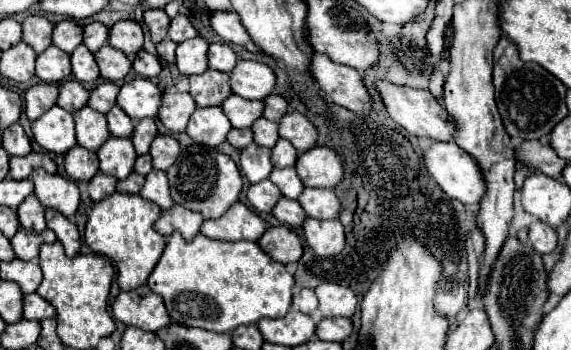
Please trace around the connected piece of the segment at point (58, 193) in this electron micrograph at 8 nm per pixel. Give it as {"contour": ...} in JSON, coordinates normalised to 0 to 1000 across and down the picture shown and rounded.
{"contour":[[[79,483],[58,489],[54,517],[61,523],[61,563],[72,574],[75,591],[93,591],[114,620],[131,614],[142,574],[131,517],[107,500],[89,500]]]}

